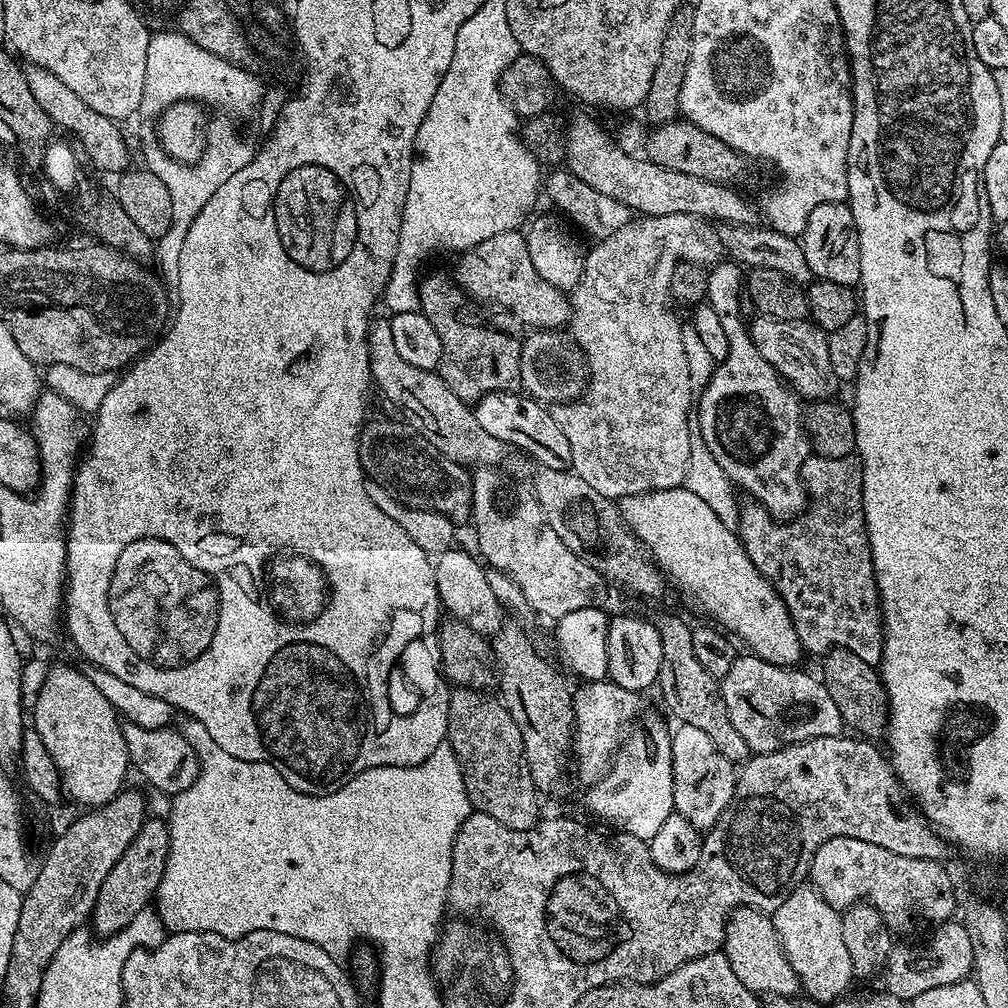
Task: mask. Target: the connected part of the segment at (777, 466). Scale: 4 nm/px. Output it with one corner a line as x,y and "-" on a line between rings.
724,258
724,261
722,260
723,259
719,262
713,263
710,271
708,272
708,295
706,297
706,303
717,312
718,318
722,322
722,330
728,339
728,353
724,360
719,361
719,363
713,367
710,382
699,393
698,416
700,412
700,428
698,424
698,435
704,439
706,446
710,450
710,454
714,454
714,458
717,459
718,464
722,466
722,470
726,470
726,474
731,478
733,485
735,485
741,493
749,492
749,494
752,495
749,497
751,497
755,503
762,505
762,507
764,507
771,516
776,517
776,519
781,522
788,522
793,518
799,517
801,513
805,511
808,502
806,481
800,474
800,468
808,460
810,455
810,437
804,430
804,412
806,408
802,403
801,397
797,396
796,393
792,391
792,385
785,382
785,380
778,375
774,370
774,366
770,362
766,362
766,358
762,358
762,354
758,354
758,350
754,346
751,335
749,335
747,331
736,332
736,322
738,323
737,312
739,310
738,294
742,285
742,268
741,265
737,264
736,261
731,258

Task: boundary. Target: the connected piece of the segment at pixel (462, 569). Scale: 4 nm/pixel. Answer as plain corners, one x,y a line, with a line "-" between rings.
451,548
439,553
434,564
441,607
451,617
466,622
479,636
491,638
499,635
506,622
506,612
490,588
487,569
480,566
481,561
474,554
473,557
458,549

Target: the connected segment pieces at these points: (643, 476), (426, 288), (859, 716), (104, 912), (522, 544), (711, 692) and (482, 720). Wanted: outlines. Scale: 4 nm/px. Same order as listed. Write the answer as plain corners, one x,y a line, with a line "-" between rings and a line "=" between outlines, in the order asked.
666,214
665,216
640,216
633,219
622,230
618,230
610,236
605,236
592,249
587,249
584,257
584,273
576,286
571,289
570,299
572,317
570,321
570,335
576,345
582,349
586,357
586,368
590,375
586,380
586,391
578,400
564,402
555,409
554,415
562,426
562,434
570,441
570,454
572,455
571,471
583,478
593,490
598,490
606,498
619,500
630,494
642,494
643,492
657,492
667,488
678,488
683,485
688,467
690,466
690,438
694,434
694,428
688,425
688,415
694,412
694,389
690,378
690,366
686,366
686,346
684,345
684,328
676,321
672,313
673,305
670,303
672,295
672,279
677,264
685,262
712,262
717,259
716,248
704,241
702,233
696,229
697,217
690,214
=
440,272
433,276
425,275
421,279
420,311
426,318
430,318
430,326
438,330
438,339
442,341
442,358
438,371
446,386
450,386
458,398
475,402
491,392
516,392
521,387
520,359
526,328
518,318
514,318
514,314
473,300
451,275
443,276
=
831,648
823,653
822,660
822,679
830,690
830,698
834,698
845,725
864,738
883,737
888,730
888,695
879,671
870,662
862,662
862,658
858,658
858,654
849,648
=
145,819
142,830
134,834
134,842
126,846
126,854
122,854
122,858
114,862
110,874
106,874
106,882
102,882
102,890
98,890
94,915
90,920
97,937
113,936
153,903
158,886
164,877
167,857
167,823
163,819
=
499,467
476,468
471,473
472,477
472,510
470,513
471,523
476,523
476,544
480,547
479,555
492,563
491,567
498,572
505,572
523,592
525,603
540,614
557,620
569,613
570,610
603,607
605,605
606,590
608,583
604,576
598,574
580,556
574,554
562,538
551,529
546,522
542,508
538,506
535,489
529,481
516,484
508,488
508,476
=
664,612
654,620
658,634
662,638
662,654
664,661
660,667
658,689
664,695
664,704
677,717
681,724
698,726
718,746
718,751
726,754
733,762
743,762
748,759
750,749
746,738
734,730
734,722
730,722
730,714
726,714
726,702
720,693
720,680
709,672
694,658
692,628
680,616
671,616
=
484,694
480,700
460,696
456,704
448,704
447,736
456,736
454,754
468,760
466,794
472,792
470,802
476,800
482,814
498,818
498,822
510,826
510,830
530,830
542,819
542,796
528,773
528,763
524,761
522,730
518,730
518,722
512,720
503,703
492,696

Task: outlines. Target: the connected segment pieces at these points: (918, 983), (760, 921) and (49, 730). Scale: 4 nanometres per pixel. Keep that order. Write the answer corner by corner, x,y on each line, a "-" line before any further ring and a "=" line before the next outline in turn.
945,922
933,932
936,933
932,936
932,948
926,949
924,956
916,948
893,947
888,955
888,963
882,969
883,987
888,993
905,1002
911,1002
926,990
947,984
959,984
973,975
974,946
970,946
970,934
963,923
=
739,907
728,916
724,926
724,942
722,945
724,957
730,962
730,970
738,974
738,982
751,992
774,996
795,997
801,991
800,980
794,974
794,966
786,958
776,933
772,916
760,912
757,908
=
55,664
49,667
46,678
42,682
40,692
36,695
34,707
30,712
30,724
38,732
39,738
45,746
53,766
59,772
59,783
63,791
80,806
99,806
108,804
125,787
124,775
130,772
130,763
123,737
122,720
116,708
110,706
102,693
94,687
94,682
86,678
86,674
79,667
71,668
68,664

